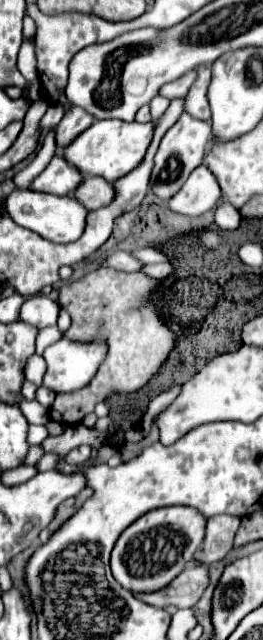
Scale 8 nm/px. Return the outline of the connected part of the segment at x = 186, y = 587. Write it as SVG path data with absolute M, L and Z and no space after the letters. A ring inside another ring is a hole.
M188 565L166 589L160 589L156 593L146 593L146 595L136 593L136 597L140 597L144 603L154 607L176 605L184 609L184 607L194 607L200 601L208 583L210 577L206 565Z

